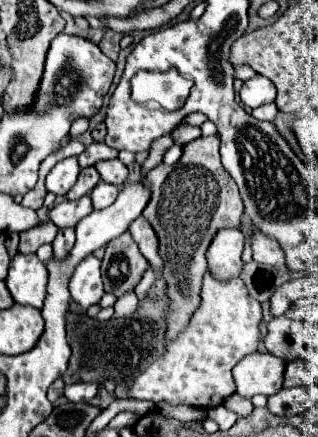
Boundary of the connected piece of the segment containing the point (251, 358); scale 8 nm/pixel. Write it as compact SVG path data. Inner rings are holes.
M253 352L245 356L235 368L233 378L237 386L237 394L251 398L255 394L271 396L283 386L285 360L271 356L269 352Z

